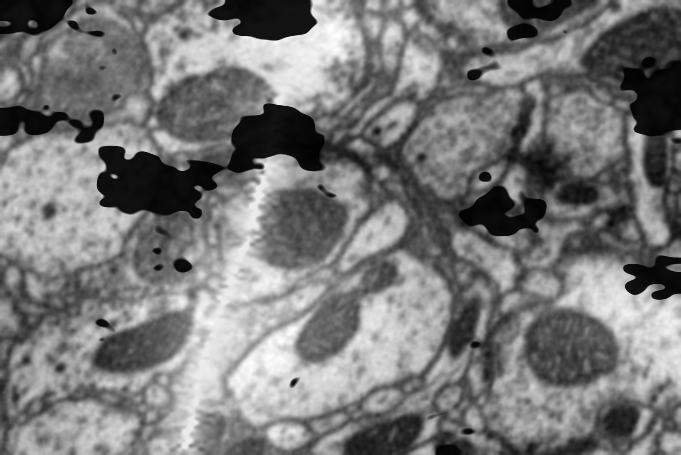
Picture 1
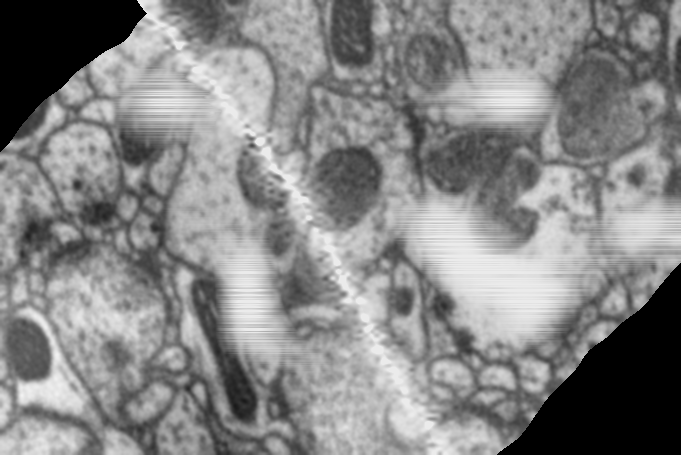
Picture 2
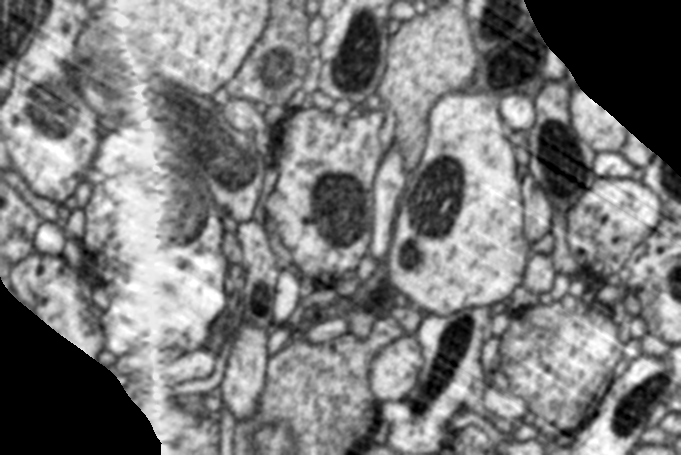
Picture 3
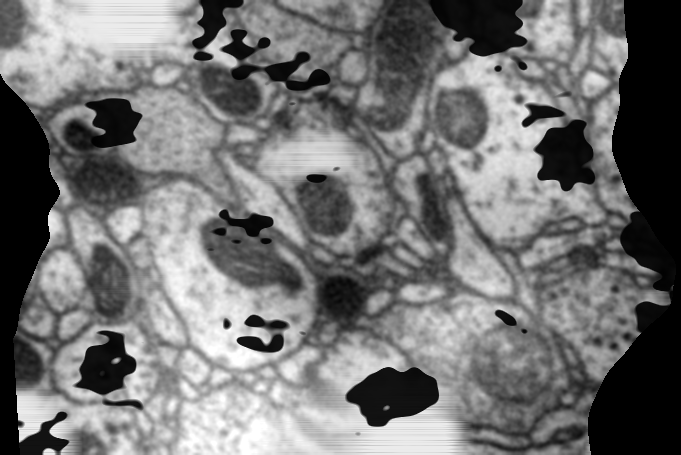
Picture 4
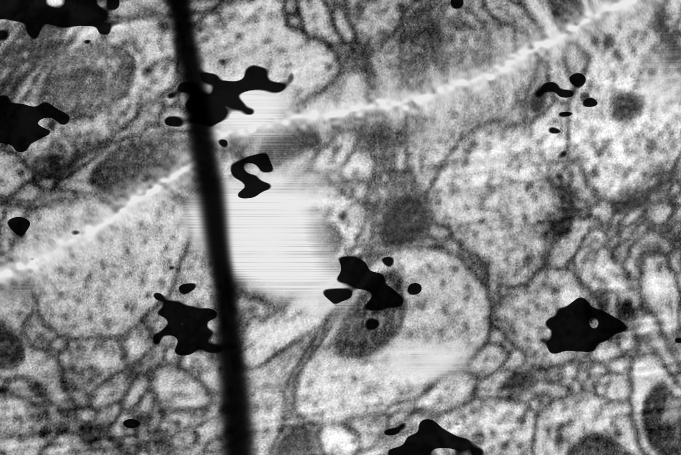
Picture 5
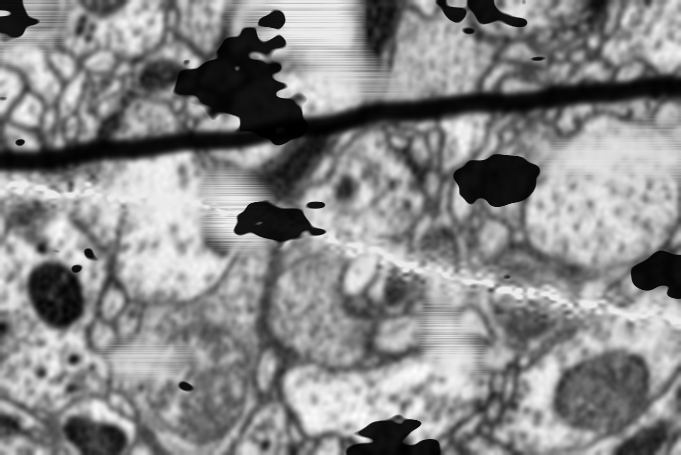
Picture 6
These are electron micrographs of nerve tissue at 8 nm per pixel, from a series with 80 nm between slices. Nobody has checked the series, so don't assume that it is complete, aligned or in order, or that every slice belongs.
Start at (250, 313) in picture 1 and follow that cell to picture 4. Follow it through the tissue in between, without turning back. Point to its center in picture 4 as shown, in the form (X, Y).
(159, 130)

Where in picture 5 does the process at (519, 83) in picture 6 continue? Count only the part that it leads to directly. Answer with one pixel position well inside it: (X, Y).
(177, 390)

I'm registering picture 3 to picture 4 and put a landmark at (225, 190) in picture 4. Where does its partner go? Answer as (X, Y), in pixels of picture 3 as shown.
(415, 143)

